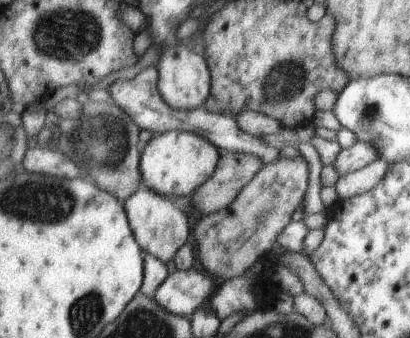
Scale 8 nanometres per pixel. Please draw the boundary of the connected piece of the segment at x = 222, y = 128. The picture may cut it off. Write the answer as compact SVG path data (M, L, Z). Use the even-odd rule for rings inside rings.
M155 66L143 68L130 80L116 80L107 88L119 108L126 112L141 130L151 130L154 135L167 131L185 131L201 135L221 151L251 153L258 156L266 165L279 158L279 150L269 146L262 138L247 134L237 126L235 118L223 113L208 111L204 105L197 108L179 110L169 106L157 88L158 72Z

